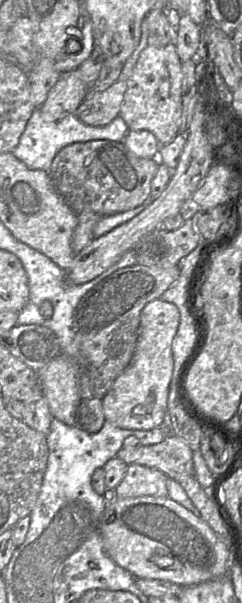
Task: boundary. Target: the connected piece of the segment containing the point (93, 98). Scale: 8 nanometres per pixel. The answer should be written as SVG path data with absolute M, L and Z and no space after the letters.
M147 16L142 22L142 34L137 47L125 61L118 80L103 91L88 91L75 115L86 125L101 127L119 116L127 82L140 53L148 46Z

